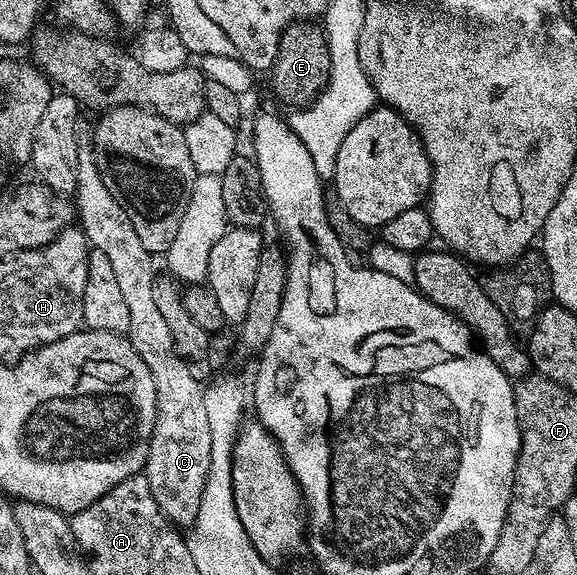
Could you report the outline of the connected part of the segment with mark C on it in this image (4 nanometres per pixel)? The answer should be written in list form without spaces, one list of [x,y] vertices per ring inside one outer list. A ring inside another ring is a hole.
[[[87,142],[79,146],[73,202],[77,207],[78,227],[86,236],[88,245],[104,256],[105,264],[113,266],[117,287],[125,297],[129,309],[126,339],[131,341],[141,362],[149,366],[149,374],[153,374],[157,414],[145,469],[149,490],[153,490],[153,498],[157,498],[157,506],[165,519],[180,529],[190,529],[197,518],[197,510],[201,510],[205,478],[209,478],[210,435],[209,418],[205,415],[204,385],[189,374],[189,366],[181,362],[173,346],[173,334],[169,334],[169,326],[165,326],[165,318],[161,318],[153,299],[157,269],[151,265],[152,253],[141,246],[141,238],[137,238],[133,231],[129,214],[121,210],[121,202],[109,194],[109,186],[105,186],[105,178],[101,178],[101,170],[97,170],[95,150]]]

